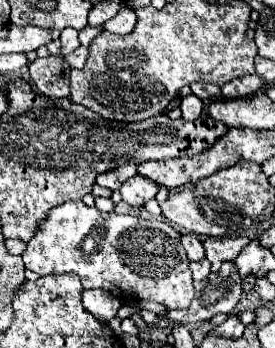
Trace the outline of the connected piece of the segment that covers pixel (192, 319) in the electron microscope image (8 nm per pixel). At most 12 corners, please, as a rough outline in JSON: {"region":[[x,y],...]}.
{"region":[[234,261],[194,281],[194,301],[168,311],[172,323],[192,325],[230,313],[242,279]]}

